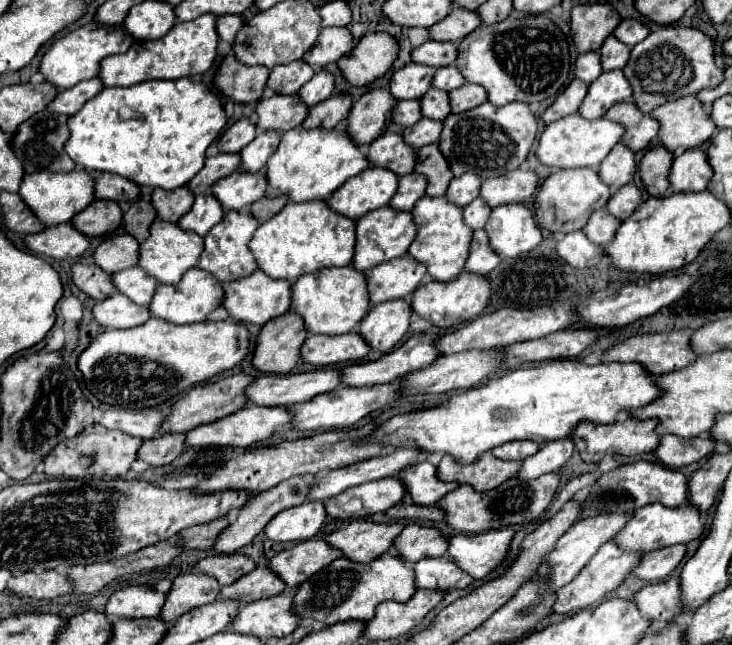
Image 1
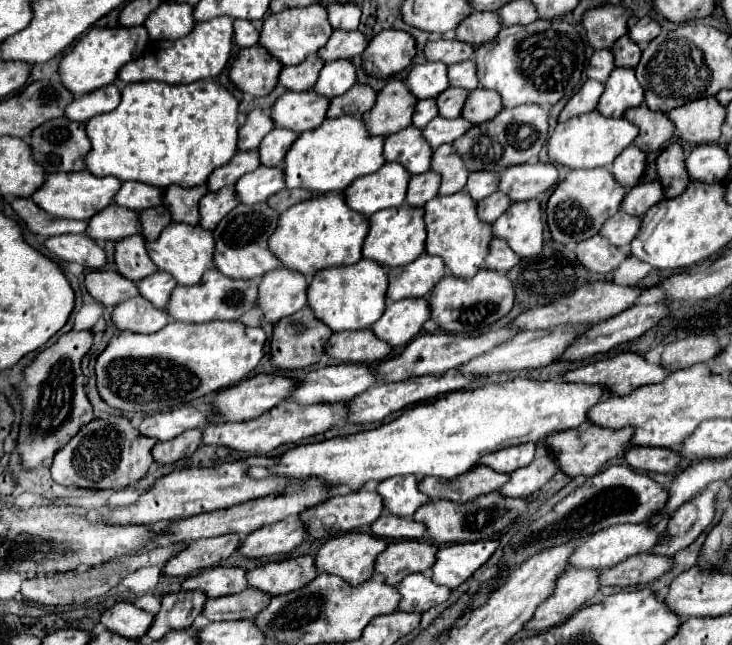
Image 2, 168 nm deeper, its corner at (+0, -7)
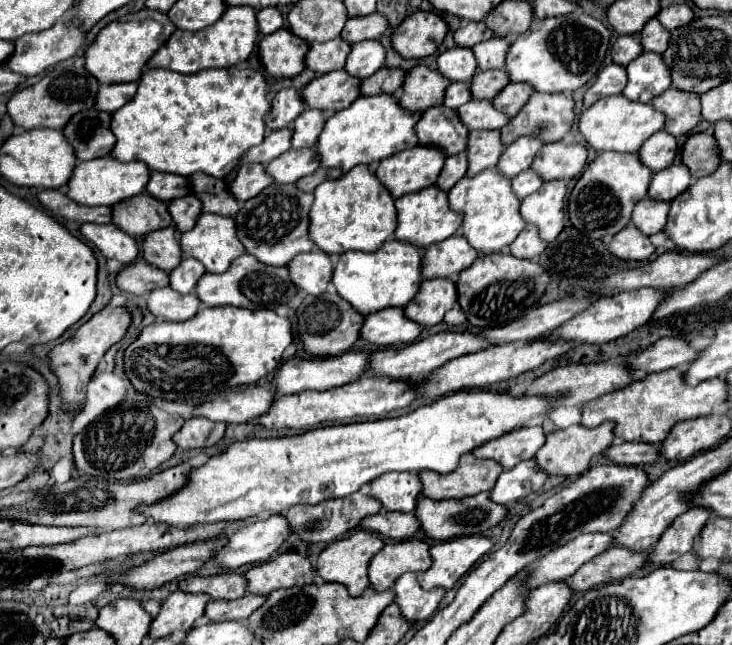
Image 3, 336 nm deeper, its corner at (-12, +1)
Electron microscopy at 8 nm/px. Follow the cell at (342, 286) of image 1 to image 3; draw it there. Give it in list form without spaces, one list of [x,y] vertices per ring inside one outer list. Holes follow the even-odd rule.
[[[390,239],[378,251],[360,253],[348,251],[336,259],[332,283],[336,285],[340,297],[352,303],[362,315],[376,313],[386,307],[404,307],[412,301],[422,283],[422,257],[420,247],[408,245],[404,241]]]

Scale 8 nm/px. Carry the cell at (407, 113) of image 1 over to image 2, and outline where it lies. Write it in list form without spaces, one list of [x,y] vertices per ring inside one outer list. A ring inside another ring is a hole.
[[[434,99],[418,101],[416,109],[414,109],[414,115],[412,115],[412,125],[416,125],[418,129],[424,129],[436,115],[438,115],[438,109],[436,109]]]

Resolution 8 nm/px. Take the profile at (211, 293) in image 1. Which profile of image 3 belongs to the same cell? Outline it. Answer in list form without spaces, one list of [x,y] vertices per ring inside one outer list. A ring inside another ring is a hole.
[[[250,253],[240,255],[226,273],[206,273],[196,287],[198,299],[208,307],[236,305],[246,309],[276,309],[280,305],[286,305],[292,297],[296,297],[296,293],[298,289],[288,277],[288,267],[264,265],[256,261],[256,257],[250,257]]]

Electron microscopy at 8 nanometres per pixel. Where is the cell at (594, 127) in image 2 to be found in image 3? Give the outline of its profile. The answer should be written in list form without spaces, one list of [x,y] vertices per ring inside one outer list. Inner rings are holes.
[[[624,95],[602,97],[590,109],[580,115],[580,133],[586,143],[596,151],[620,151],[620,153],[636,153],[642,143],[652,137],[656,131],[664,127],[664,113],[656,111],[652,105],[628,101]]]

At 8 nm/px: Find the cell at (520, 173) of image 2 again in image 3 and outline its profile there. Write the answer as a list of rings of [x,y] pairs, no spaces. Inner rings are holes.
[[[554,141],[554,143],[546,143],[540,149],[532,169],[536,169],[546,181],[552,179],[570,181],[584,169],[586,161],[588,161],[586,145]]]

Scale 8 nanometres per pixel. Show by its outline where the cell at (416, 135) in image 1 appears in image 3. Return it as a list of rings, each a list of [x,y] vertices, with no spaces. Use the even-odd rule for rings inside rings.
[[[468,101],[458,109],[458,115],[464,125],[470,129],[502,129],[510,117],[494,109],[492,101]]]

